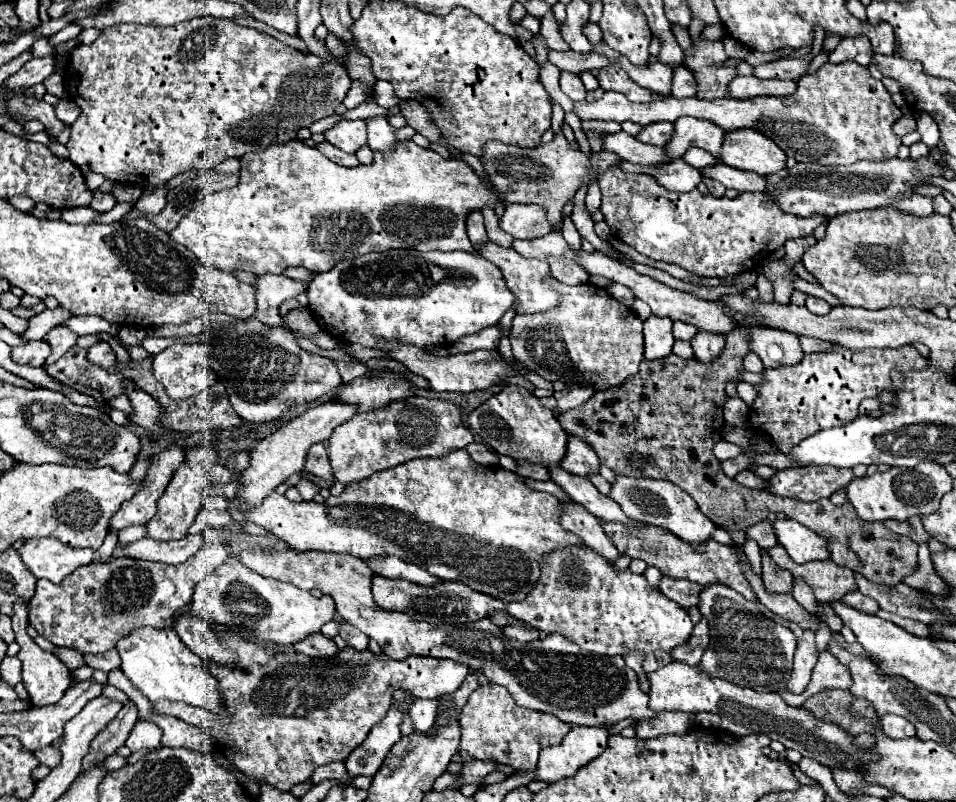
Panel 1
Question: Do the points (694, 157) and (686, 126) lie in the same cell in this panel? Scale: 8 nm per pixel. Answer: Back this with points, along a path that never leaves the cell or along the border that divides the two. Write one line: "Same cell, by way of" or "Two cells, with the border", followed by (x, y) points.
Two cells, with the border (682, 158), (690, 148), (696, 147), (709, 152), (719, 163)

